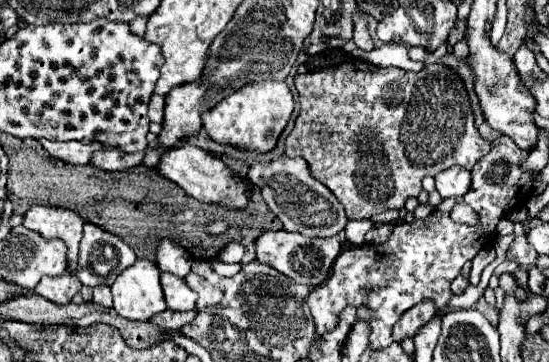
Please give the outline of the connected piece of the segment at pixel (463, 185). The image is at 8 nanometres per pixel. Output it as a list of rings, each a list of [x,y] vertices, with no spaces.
[[[451,166],[435,176],[435,188],[443,198],[455,198],[467,194],[471,184],[471,172],[463,170],[461,166]]]

